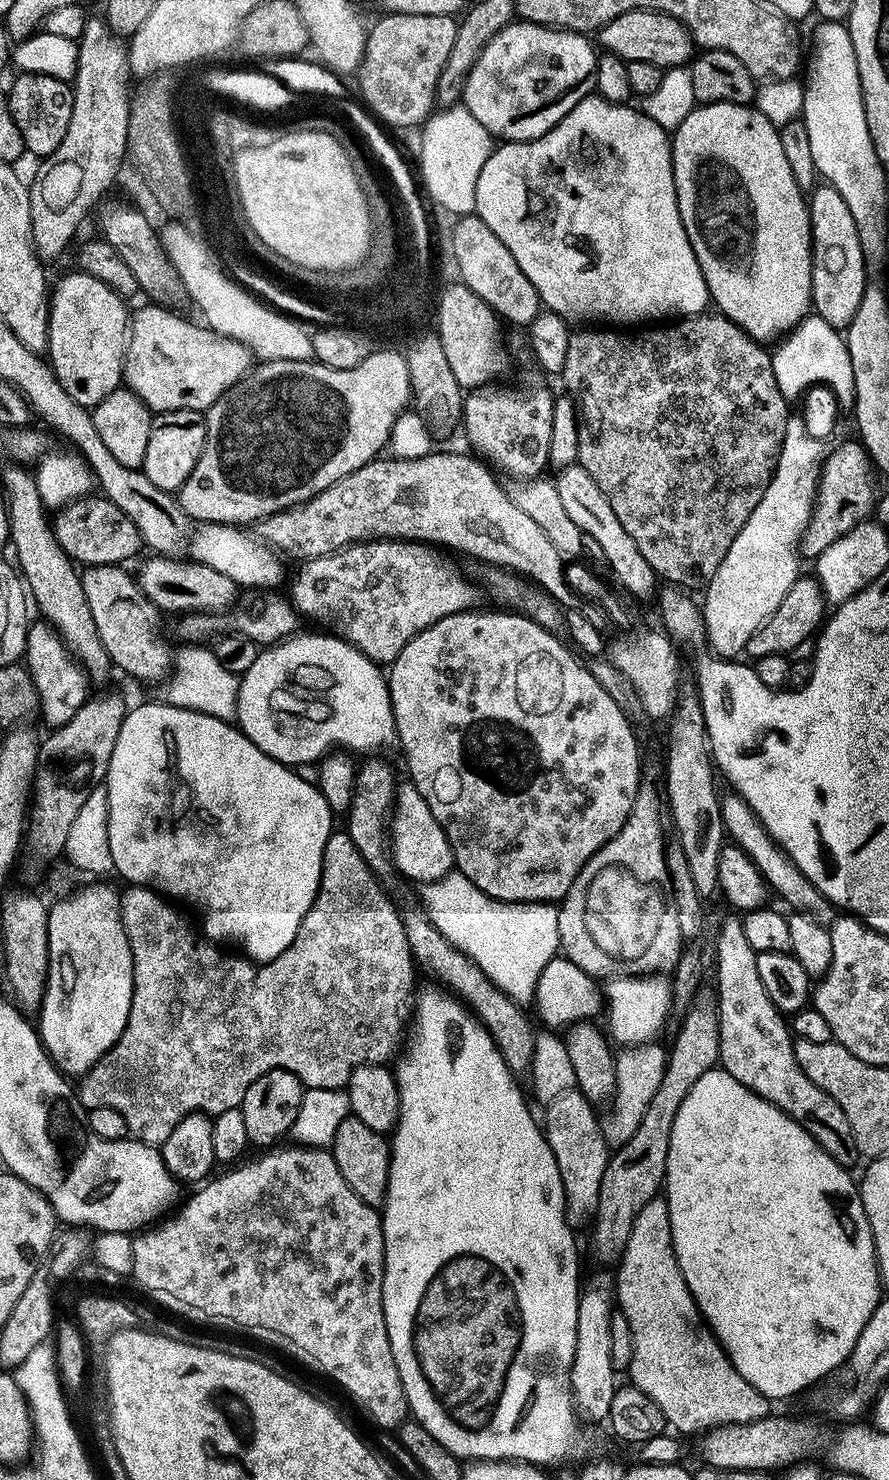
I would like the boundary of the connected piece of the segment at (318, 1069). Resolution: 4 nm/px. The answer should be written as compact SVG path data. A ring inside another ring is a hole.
M333 831L324 847L320 888L316 892L310 910L306 910L306 918L302 918L302 926L298 926L298 934L294 934L294 942L290 942L290 946L286 946L286 950L282 950L278 958L263 962L249 962L243 955L227 956L226 953L219 952L216 949L219 947L213 941L201 938L198 932L196 937L196 932L188 925L187 918L176 909L179 907L165 899L161 893L139 886L125 887L125 892L121 891L119 898L120 917L122 926L126 930L134 966L134 990L130 1002L130 1014L116 1047L110 1049L91 1070L79 1077L78 1104L80 1096L81 1109L110 1106L110 1110L118 1110L118 1114L126 1118L126 1126L135 1139L144 1144L159 1146L166 1142L166 1138L170 1138L174 1126L178 1126L178 1122L182 1122L182 1118L186 1118L189 1112L215 1114L231 1108L239 1108L242 1098L246 1098L246 1090L250 1090L252 1083L270 1070L281 1068L292 1072L303 1082L305 1089L334 1090L343 1089L348 1083L350 1074L354 1074L358 1066L384 1064L392 1055L395 1057L401 1047L402 1037L410 1020L410 1005L414 1000L414 988L412 992L414 961L405 936L403 917L399 911L396 913L395 908L388 901L387 894L380 889L379 883L381 884L381 881L366 866L362 854L358 854L358 846L354 846L347 831Z

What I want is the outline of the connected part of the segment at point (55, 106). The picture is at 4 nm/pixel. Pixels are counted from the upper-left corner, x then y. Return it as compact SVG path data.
M20 72L17 77L6 89L8 109L14 118L14 126L18 126L18 134L22 134L25 149L39 158L45 158L54 154L66 137L71 118L73 85L50 74Z

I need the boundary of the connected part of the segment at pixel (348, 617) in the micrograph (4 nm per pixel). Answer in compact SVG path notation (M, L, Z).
M369 539L349 544L339 552L324 557L305 559L292 580L290 603L301 617L309 616L321 624L321 629L352 644L381 666L391 665L394 658L422 630L450 614L475 609L476 588L451 564L443 560L435 547L423 542L401 542L399 539Z

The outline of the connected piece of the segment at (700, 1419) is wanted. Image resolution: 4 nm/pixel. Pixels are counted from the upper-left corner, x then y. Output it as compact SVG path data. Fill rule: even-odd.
M667 1199L651 1200L638 1210L616 1270L614 1300L634 1338L634 1354L627 1375L638 1390L658 1404L665 1421L671 1427L673 1424L677 1433L703 1434L709 1428L749 1424L769 1415L768 1397L754 1390L754 1386L738 1374L701 1316L686 1286L686 1278L682 1278L672 1245Z

